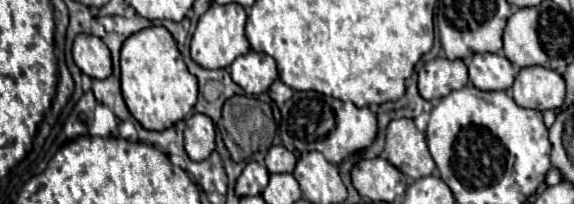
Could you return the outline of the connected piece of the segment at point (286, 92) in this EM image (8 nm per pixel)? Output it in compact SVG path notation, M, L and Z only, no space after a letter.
M280 79L274 81L274 85L270 85L268 89L268 95L272 97L272 101L276 101L278 105L282 105L286 99L292 97L292 89L288 85L284 85Z

